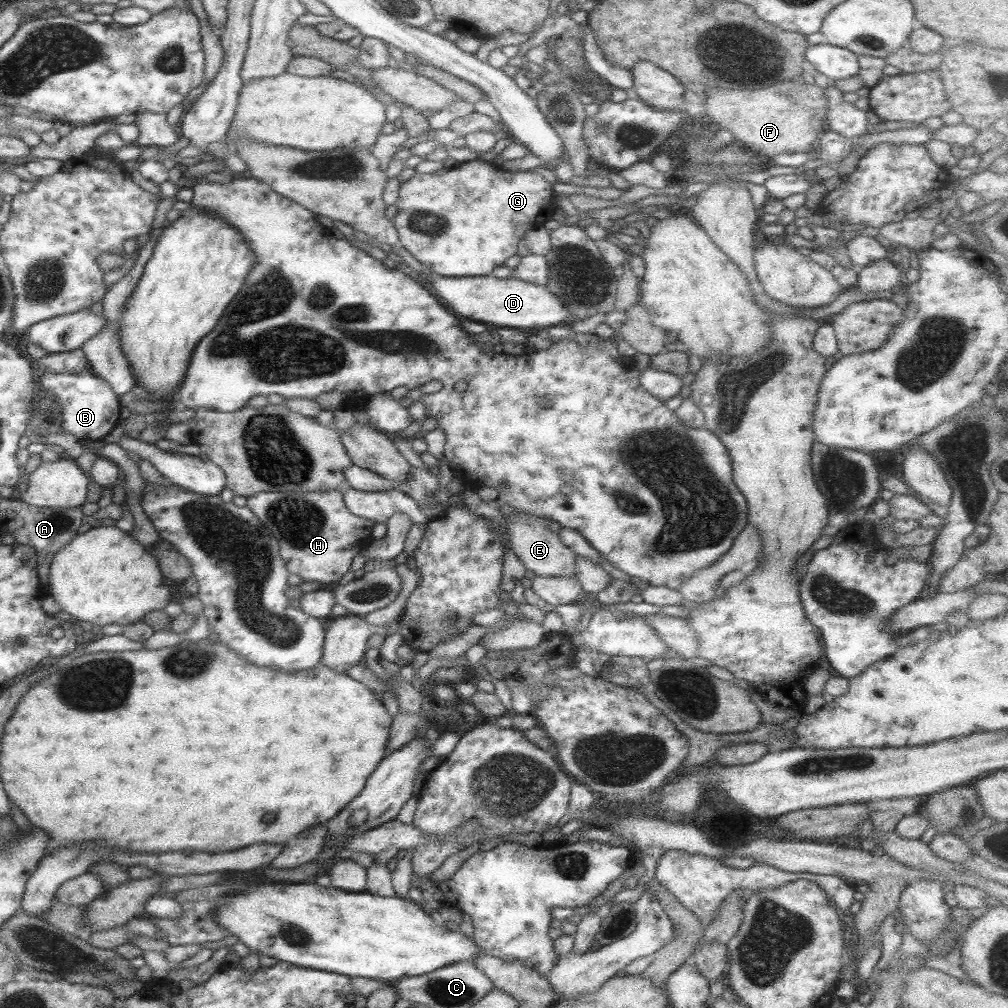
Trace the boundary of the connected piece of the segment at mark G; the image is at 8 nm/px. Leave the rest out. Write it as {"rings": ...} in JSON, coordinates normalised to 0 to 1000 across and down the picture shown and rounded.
{"rings":[[[474,158],[465,161],[455,162],[452,166],[442,169],[440,172],[410,172],[410,175],[399,181],[394,188],[394,197],[392,198],[392,206],[394,210],[390,214],[389,221],[394,233],[395,243],[401,246],[418,264],[426,266],[430,272],[439,274],[441,276],[459,276],[459,275],[473,275],[485,273],[488,268],[499,262],[499,259],[505,255],[513,253],[513,241],[517,238],[518,232],[522,228],[529,228],[538,224],[542,218],[547,217],[550,207],[549,198],[551,191],[548,188],[548,183],[541,180],[537,174],[528,171],[499,171],[489,163]]]}

